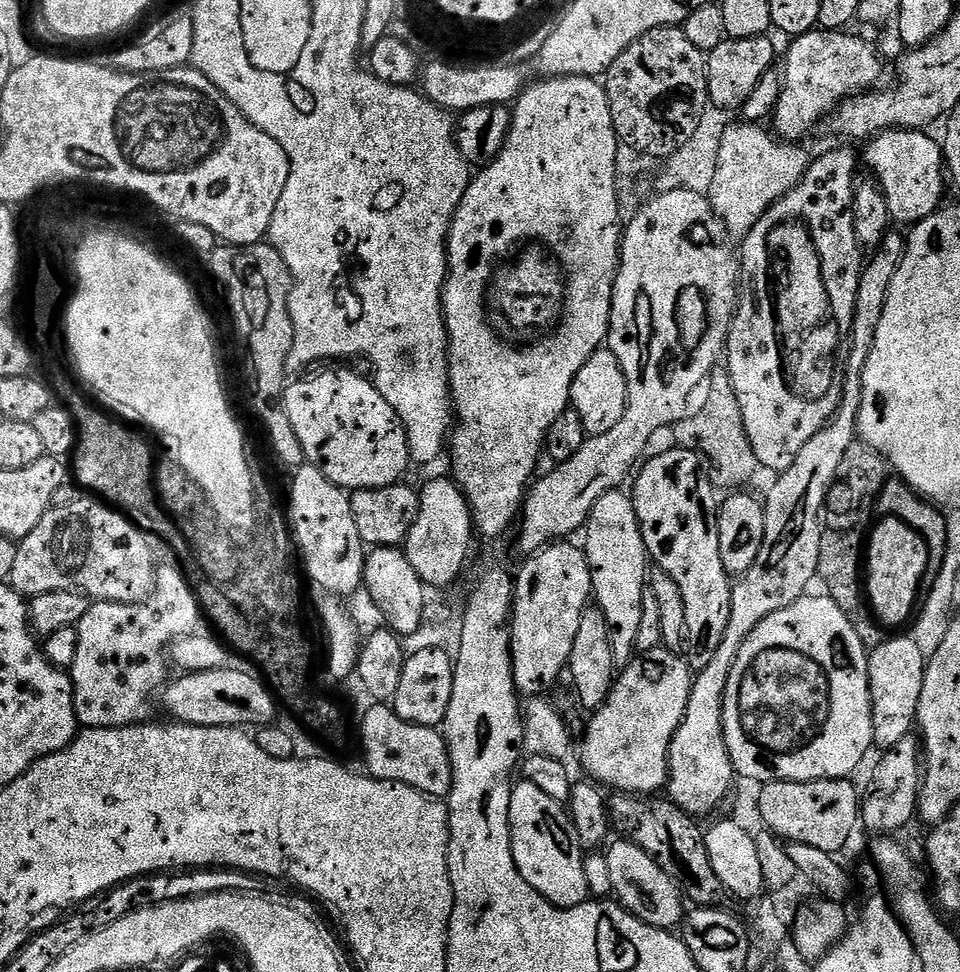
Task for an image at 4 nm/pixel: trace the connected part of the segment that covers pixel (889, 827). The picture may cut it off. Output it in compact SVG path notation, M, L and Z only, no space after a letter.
M909 734L905 740L883 753L880 765L872 776L868 796L862 800L862 824L872 834L896 834L917 815L922 783L922 748L915 735Z

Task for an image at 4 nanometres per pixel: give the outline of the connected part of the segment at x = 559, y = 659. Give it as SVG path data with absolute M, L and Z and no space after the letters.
M553 542L529 555L528 560L514 576L514 595L512 598L512 669L517 693L528 698L536 698L559 678L565 675L568 660L574 649L583 616L593 599L592 567L588 564L587 554L583 547L568 544L572 542Z

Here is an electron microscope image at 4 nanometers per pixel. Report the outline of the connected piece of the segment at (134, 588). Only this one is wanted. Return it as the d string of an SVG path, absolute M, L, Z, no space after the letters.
M88 499L92 500L76 500L73 504L62 505L61 508L59 506L49 508L42 518L42 522L38 522L38 526L34 526L34 530L30 530L30 534L26 534L26 538L16 544L16 557L10 577L10 587L13 590L25 598L31 598L38 594L50 594L51 592L82 592L93 601L105 600L106 602L122 602L123 604L138 604L151 596L152 589L156 587L158 563L156 564L155 558L152 557L152 548L148 545L149 537L141 532L123 512L101 502L99 499Z

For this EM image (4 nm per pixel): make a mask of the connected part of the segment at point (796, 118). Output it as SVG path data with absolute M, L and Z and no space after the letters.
M813 30L797 36L788 48L782 69L781 94L774 111L775 131L796 142L819 120L827 121L840 103L875 89L880 80L880 60L864 40L844 30Z

